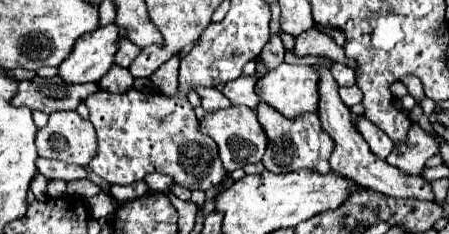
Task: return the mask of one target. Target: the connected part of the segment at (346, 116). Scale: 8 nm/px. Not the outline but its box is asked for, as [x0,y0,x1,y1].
[317,64,433,200]

